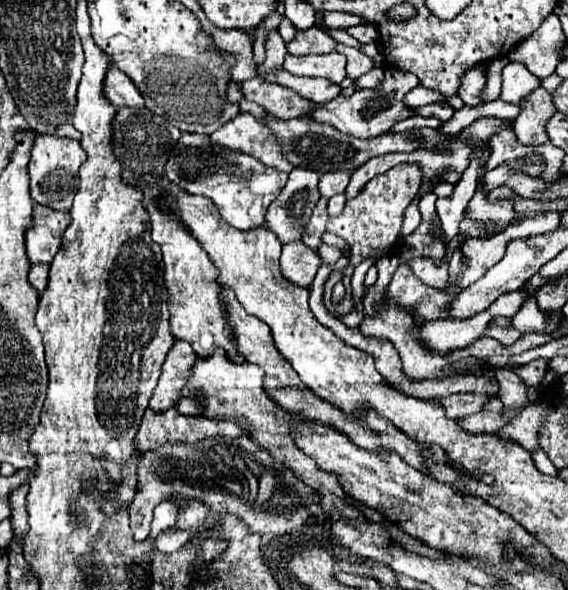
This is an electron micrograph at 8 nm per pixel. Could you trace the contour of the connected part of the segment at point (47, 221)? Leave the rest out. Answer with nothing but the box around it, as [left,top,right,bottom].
[26,205,70,265]

